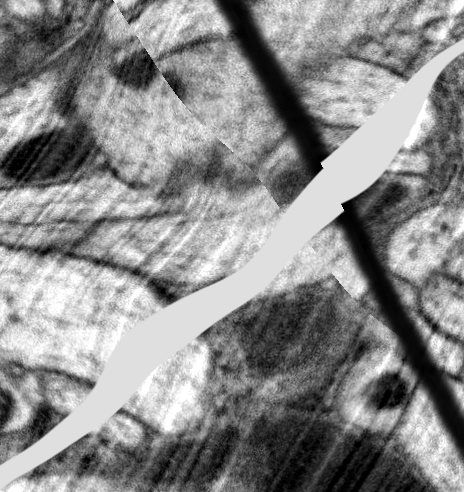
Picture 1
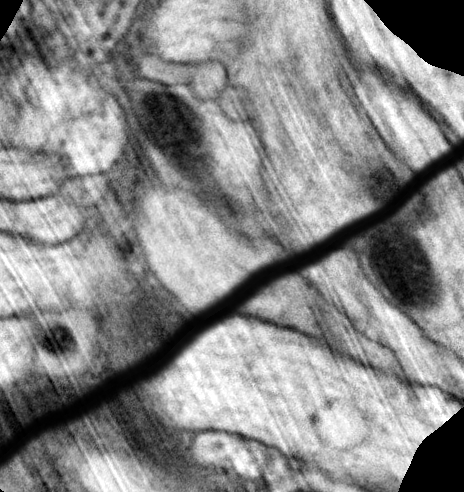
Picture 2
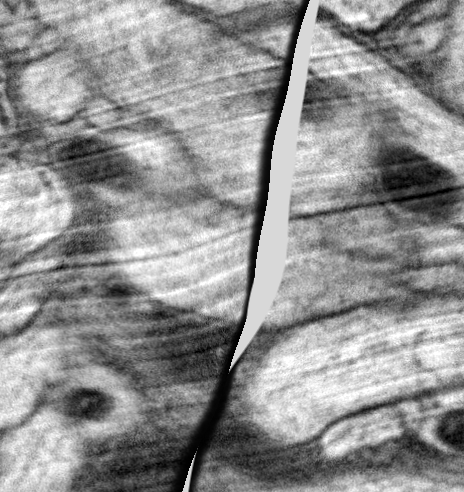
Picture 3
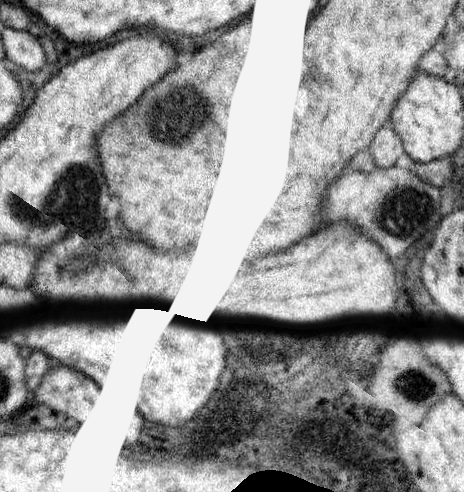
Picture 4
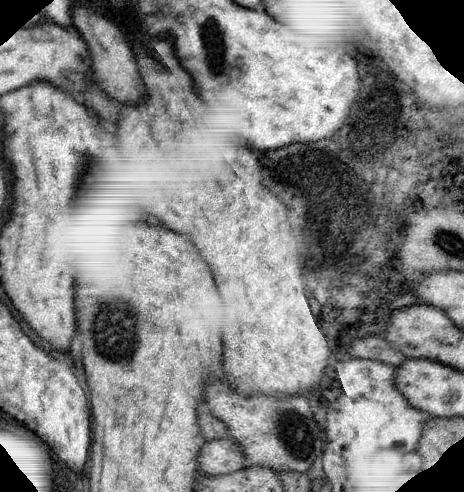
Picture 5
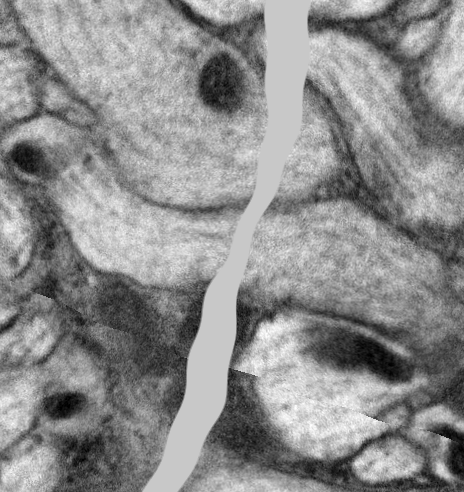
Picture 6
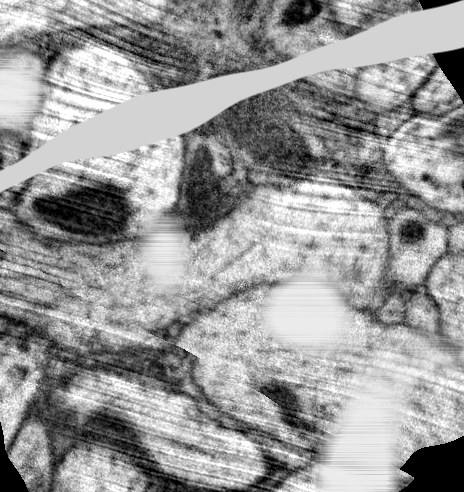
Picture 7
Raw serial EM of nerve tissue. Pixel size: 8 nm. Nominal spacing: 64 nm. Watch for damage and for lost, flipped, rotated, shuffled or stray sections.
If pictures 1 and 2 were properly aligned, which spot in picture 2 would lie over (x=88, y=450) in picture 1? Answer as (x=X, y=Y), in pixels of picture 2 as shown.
(x=233, y=489)

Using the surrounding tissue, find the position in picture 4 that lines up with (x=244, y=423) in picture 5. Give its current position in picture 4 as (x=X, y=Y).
(x=381, y=186)

